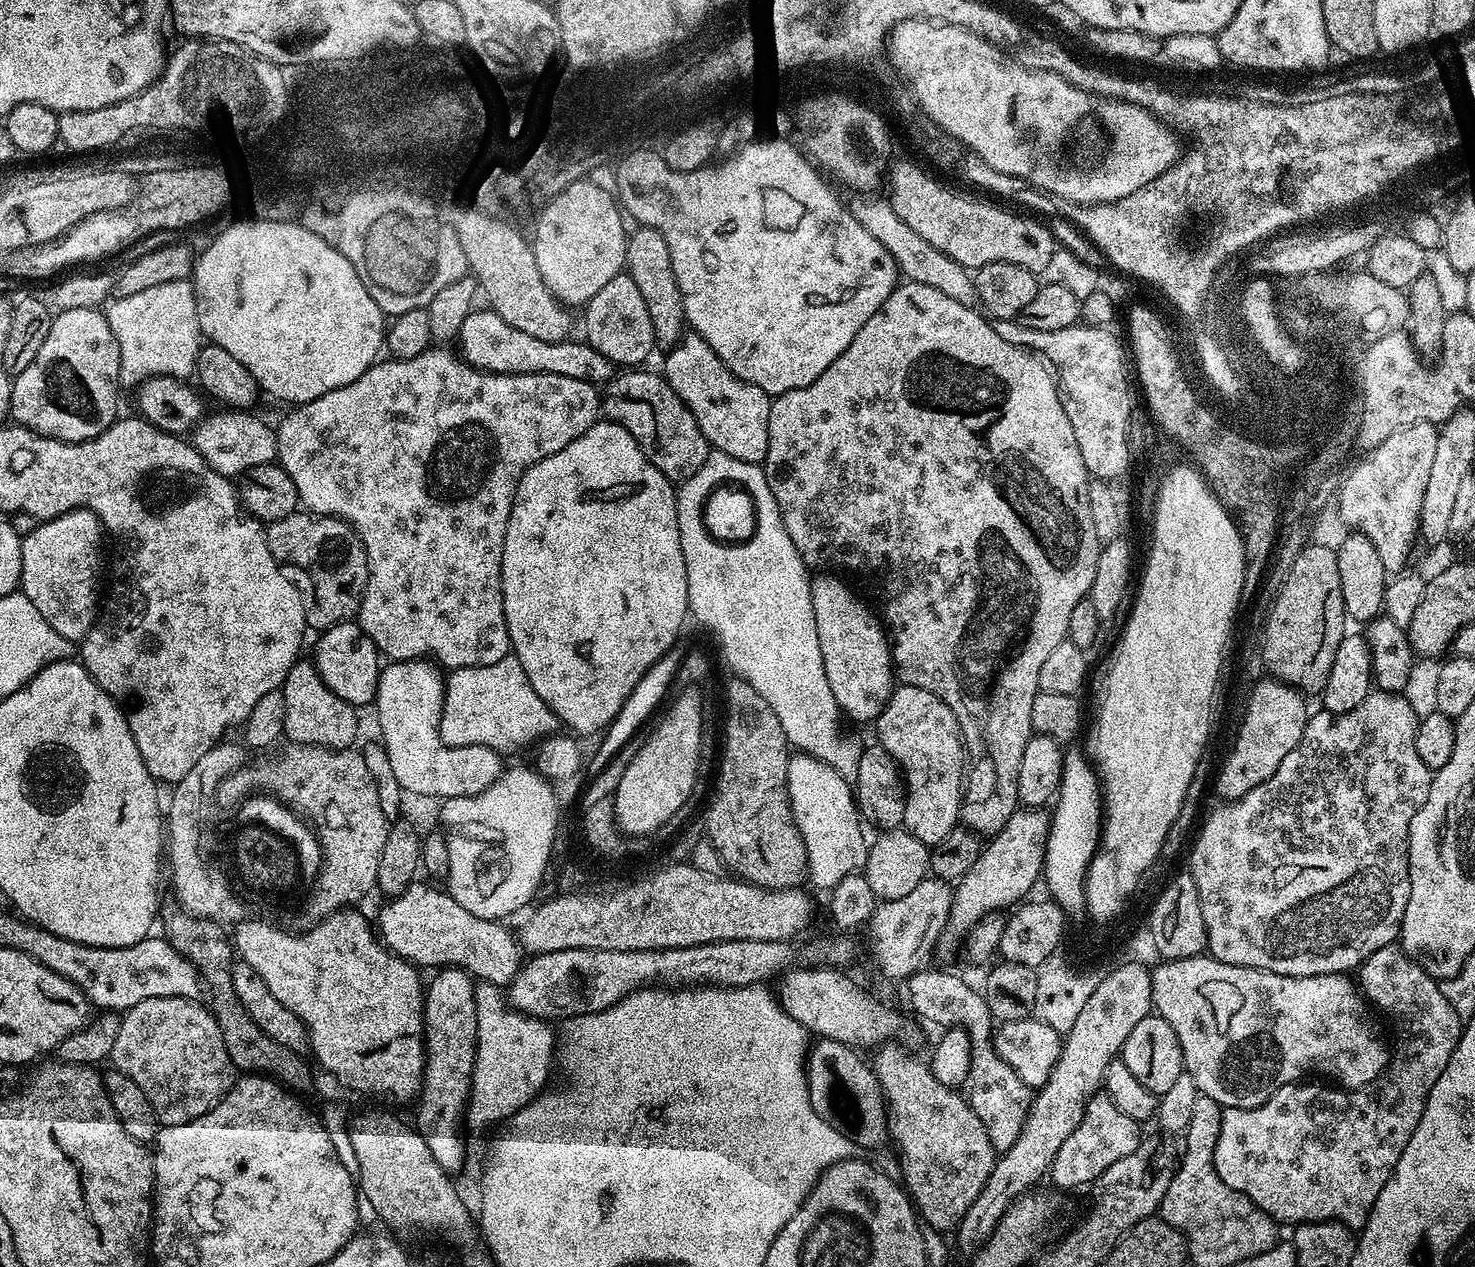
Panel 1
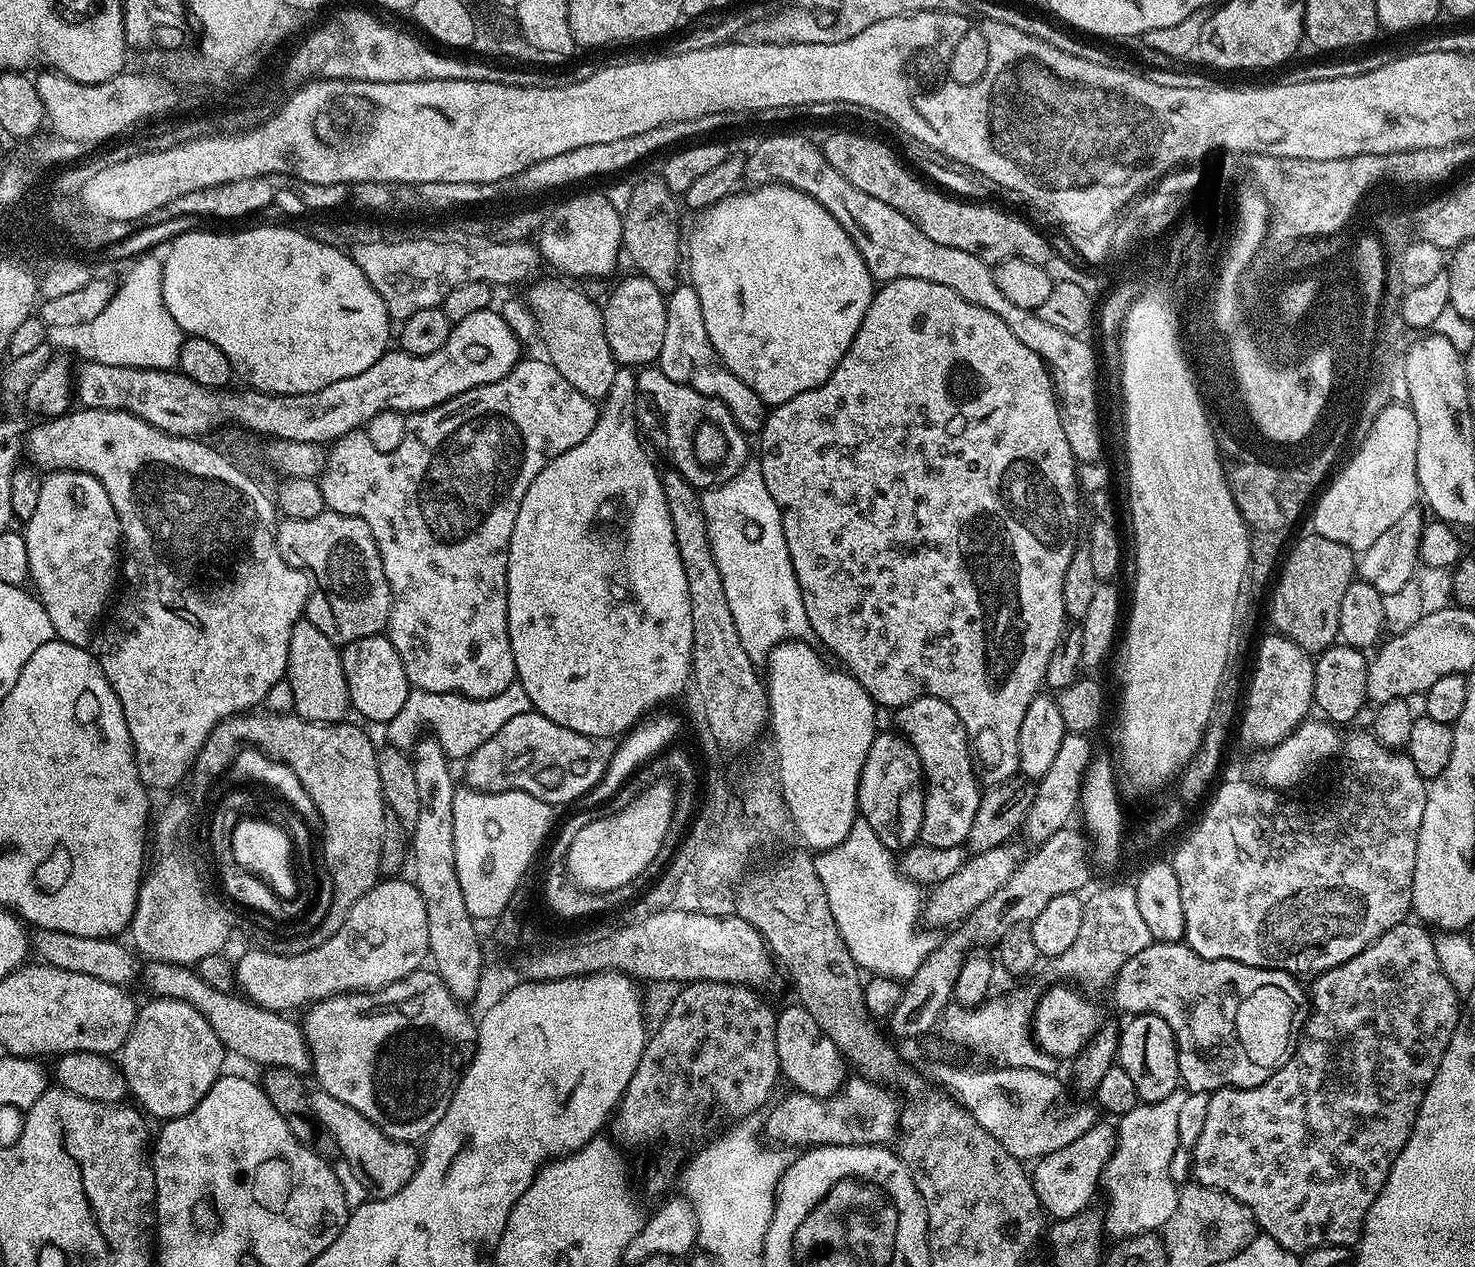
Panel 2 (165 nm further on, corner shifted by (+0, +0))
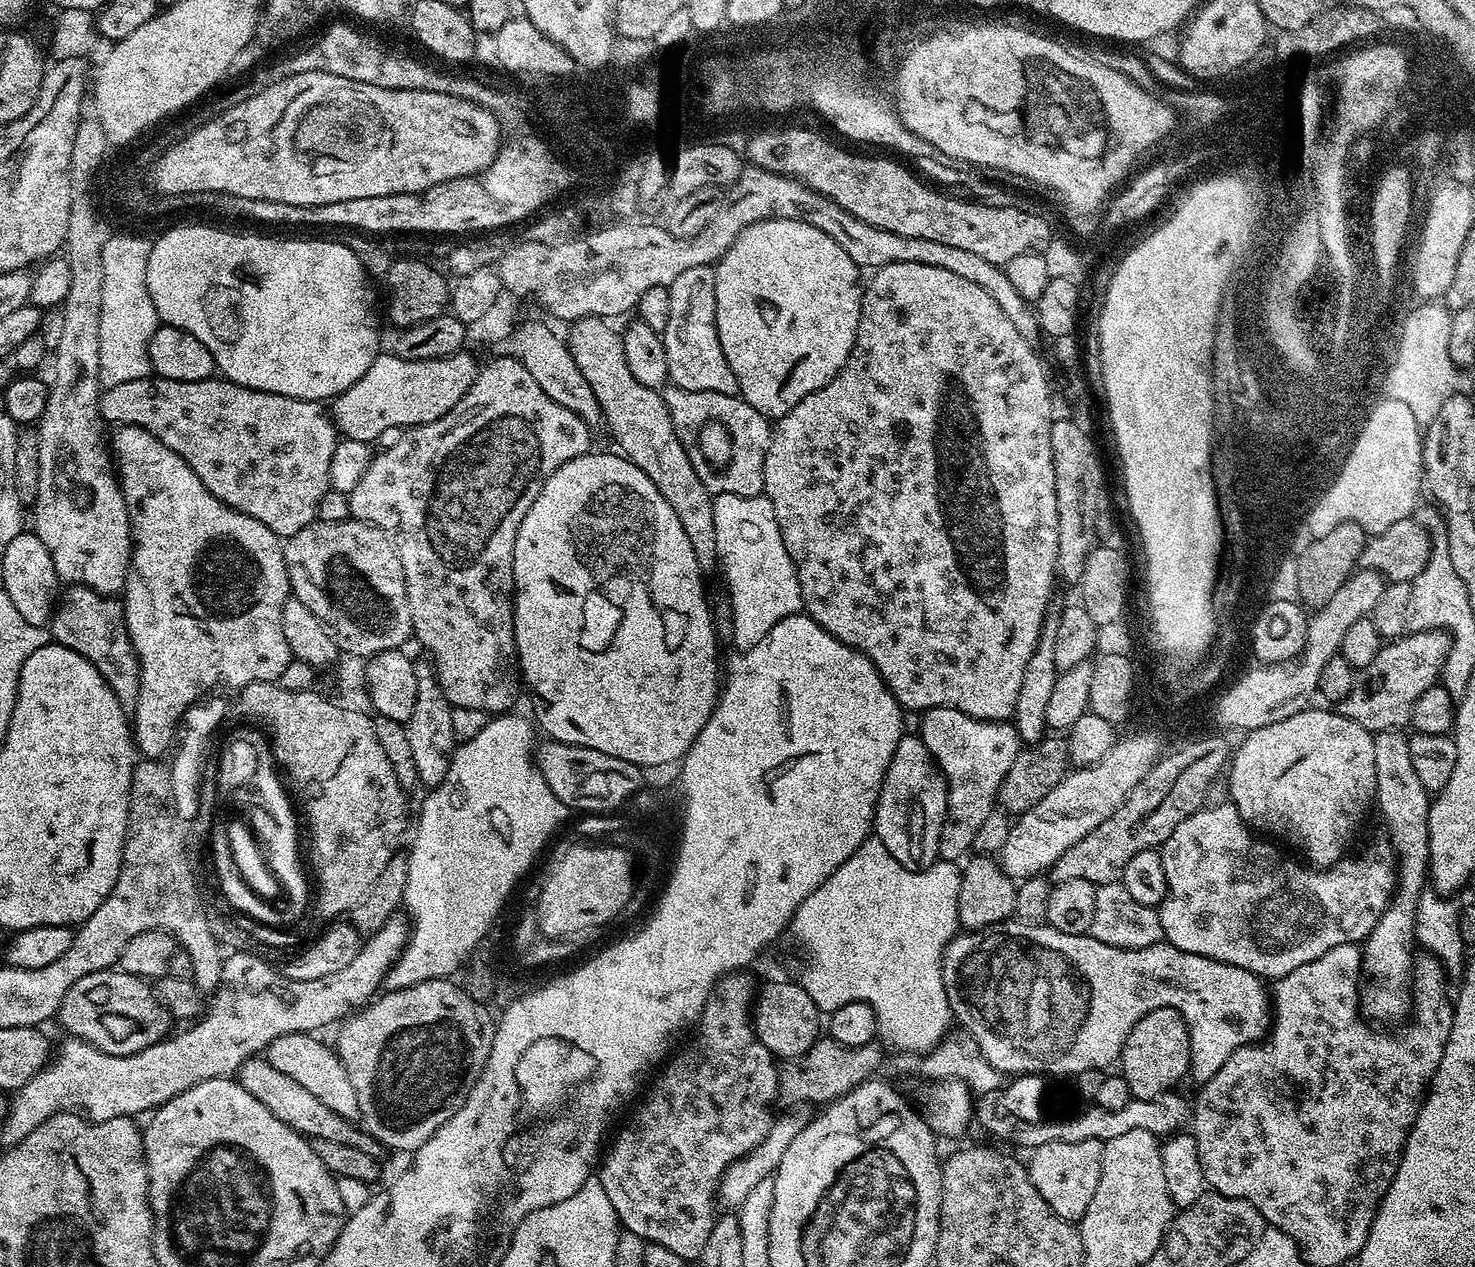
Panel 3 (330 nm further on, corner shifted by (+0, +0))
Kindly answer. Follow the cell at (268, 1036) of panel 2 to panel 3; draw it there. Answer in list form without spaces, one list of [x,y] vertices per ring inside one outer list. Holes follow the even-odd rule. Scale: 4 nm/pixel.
[[[295,1032],[294,1034],[282,1034],[282,1038],[274,1038],[266,1049],[266,1058],[274,1070],[286,1074],[286,1078],[294,1078],[301,1086],[306,1086],[309,1094],[319,1098],[329,1110],[334,1110],[342,1118],[353,1122],[360,1120],[358,1110],[358,1094],[354,1094],[354,1086],[350,1082],[350,1074],[346,1074],[346,1066],[342,1066],[335,1047],[326,1045],[320,1041],[321,1037],[307,1032]]]

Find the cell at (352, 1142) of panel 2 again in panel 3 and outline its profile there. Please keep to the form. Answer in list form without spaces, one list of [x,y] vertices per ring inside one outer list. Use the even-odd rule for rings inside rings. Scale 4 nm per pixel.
[[[253,1058],[245,1062],[240,1067],[238,1079],[246,1091],[254,1094],[254,1098],[258,1098],[258,1102],[262,1102],[262,1106],[266,1106],[266,1110],[270,1110],[274,1118],[278,1118],[278,1122],[286,1122],[286,1126],[290,1126],[301,1136],[312,1140],[342,1142],[375,1158],[381,1155],[381,1144],[369,1136],[359,1123],[334,1114],[334,1110],[329,1110],[319,1098],[314,1098],[314,1094],[309,1094],[306,1086],[301,1086],[299,1082],[294,1082],[294,1078],[286,1078],[286,1074],[274,1070],[274,1066],[270,1066],[267,1058]]]

